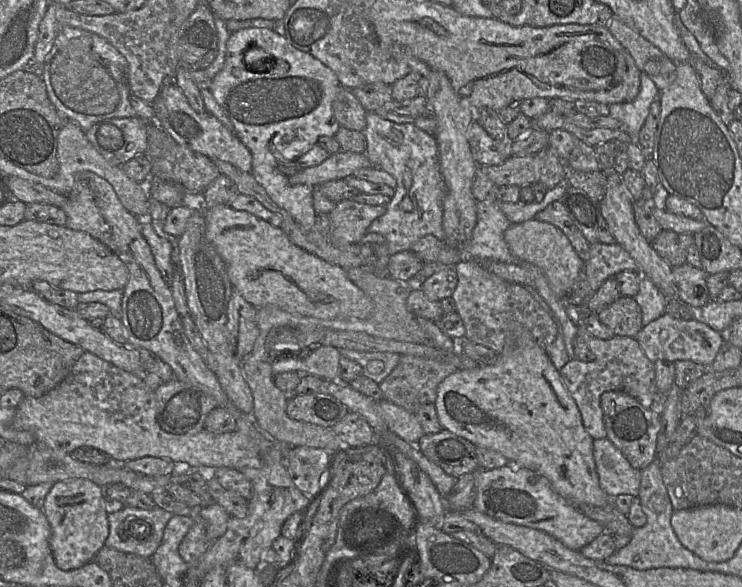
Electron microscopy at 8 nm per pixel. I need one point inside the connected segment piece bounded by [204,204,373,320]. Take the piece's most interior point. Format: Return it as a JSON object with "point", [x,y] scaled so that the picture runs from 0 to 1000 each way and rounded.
{"point":[354,450]}

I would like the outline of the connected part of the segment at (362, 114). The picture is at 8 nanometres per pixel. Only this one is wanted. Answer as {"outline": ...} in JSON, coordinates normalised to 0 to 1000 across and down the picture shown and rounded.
{"outline":[[[458,148],[449,170],[447,184],[458,215],[477,223],[492,220],[493,187],[469,150]]]}

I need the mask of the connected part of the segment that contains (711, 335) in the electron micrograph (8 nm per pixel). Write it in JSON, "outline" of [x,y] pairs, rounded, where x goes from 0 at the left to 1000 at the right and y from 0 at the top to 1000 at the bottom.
{"outline":[[[899,533],[867,555],[856,574],[871,608],[880,618],[884,613],[900,613],[906,618],[914,613],[930,613],[950,627],[957,627],[976,584],[970,566],[961,562],[939,542],[919,545]]]}

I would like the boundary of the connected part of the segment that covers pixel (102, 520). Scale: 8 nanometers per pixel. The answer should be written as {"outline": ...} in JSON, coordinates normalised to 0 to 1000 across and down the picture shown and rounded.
{"outline":[[[94,816],[73,823],[57,869],[70,903],[70,944],[82,971],[101,971],[125,956],[142,928],[147,913],[142,847],[142,831],[117,816]]]}

